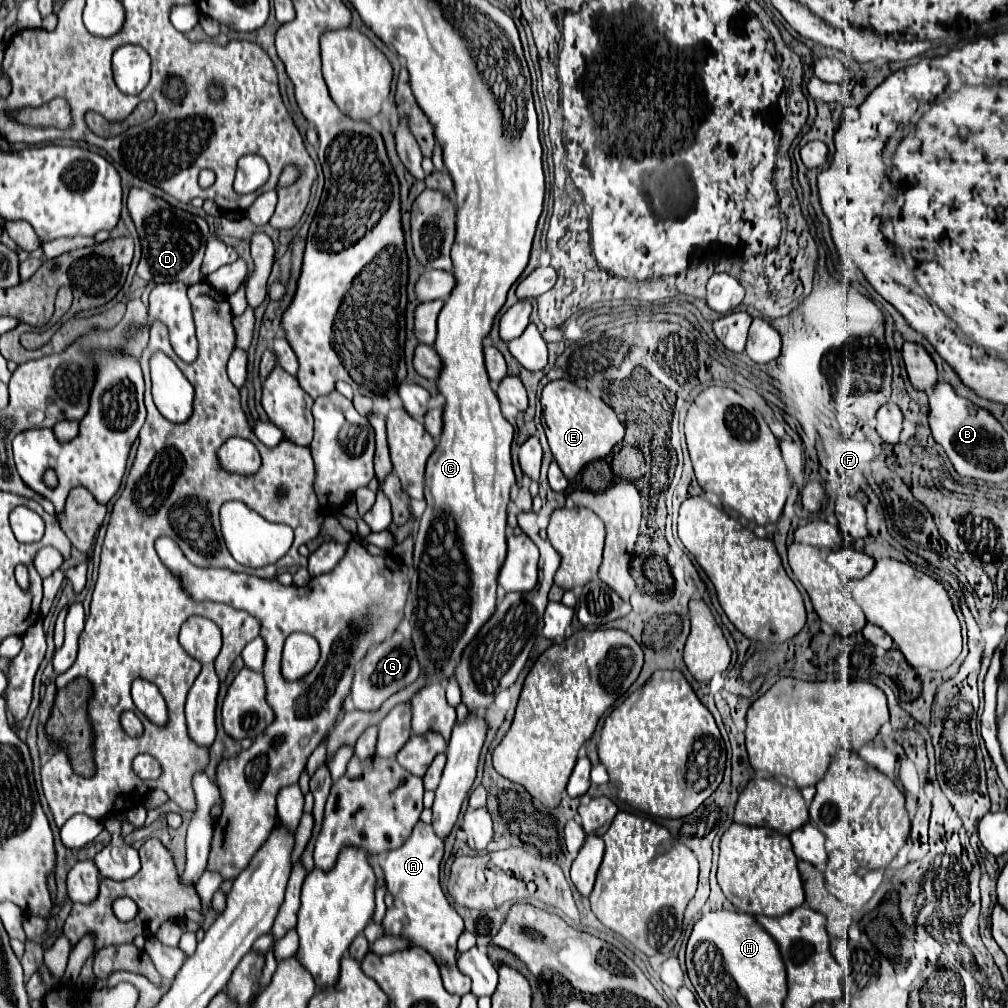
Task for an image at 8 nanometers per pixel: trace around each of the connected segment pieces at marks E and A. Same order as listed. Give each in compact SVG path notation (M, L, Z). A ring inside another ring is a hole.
M569 380L549 382L541 394L541 406L551 452L567 480L573 480L585 464L605 458L613 446L623 440L625 428L615 412L601 398L591 396L587 390L581 390Z
M417 822L411 836L395 850L377 856L377 862L385 874L385 886L393 894L395 904L385 912L383 928L385 934L409 938L413 946L423 946L435 956L445 990L457 996L471 992L471 982L455 968L457 938L463 932L463 920L455 908L447 902L439 886L439 864L443 858L443 840L433 832L431 824Z

